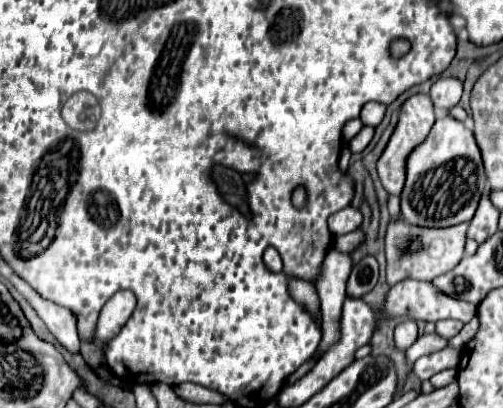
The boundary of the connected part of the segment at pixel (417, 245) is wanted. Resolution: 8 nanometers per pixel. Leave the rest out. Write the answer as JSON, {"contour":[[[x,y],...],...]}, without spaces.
{"contour":[[[399,216],[397,220],[389,220],[385,232],[385,254],[387,254],[387,284],[393,286],[405,278],[415,280],[433,280],[449,270],[453,270],[461,258],[465,248],[465,232],[467,224],[447,226],[447,228],[423,228],[413,226]]]}

